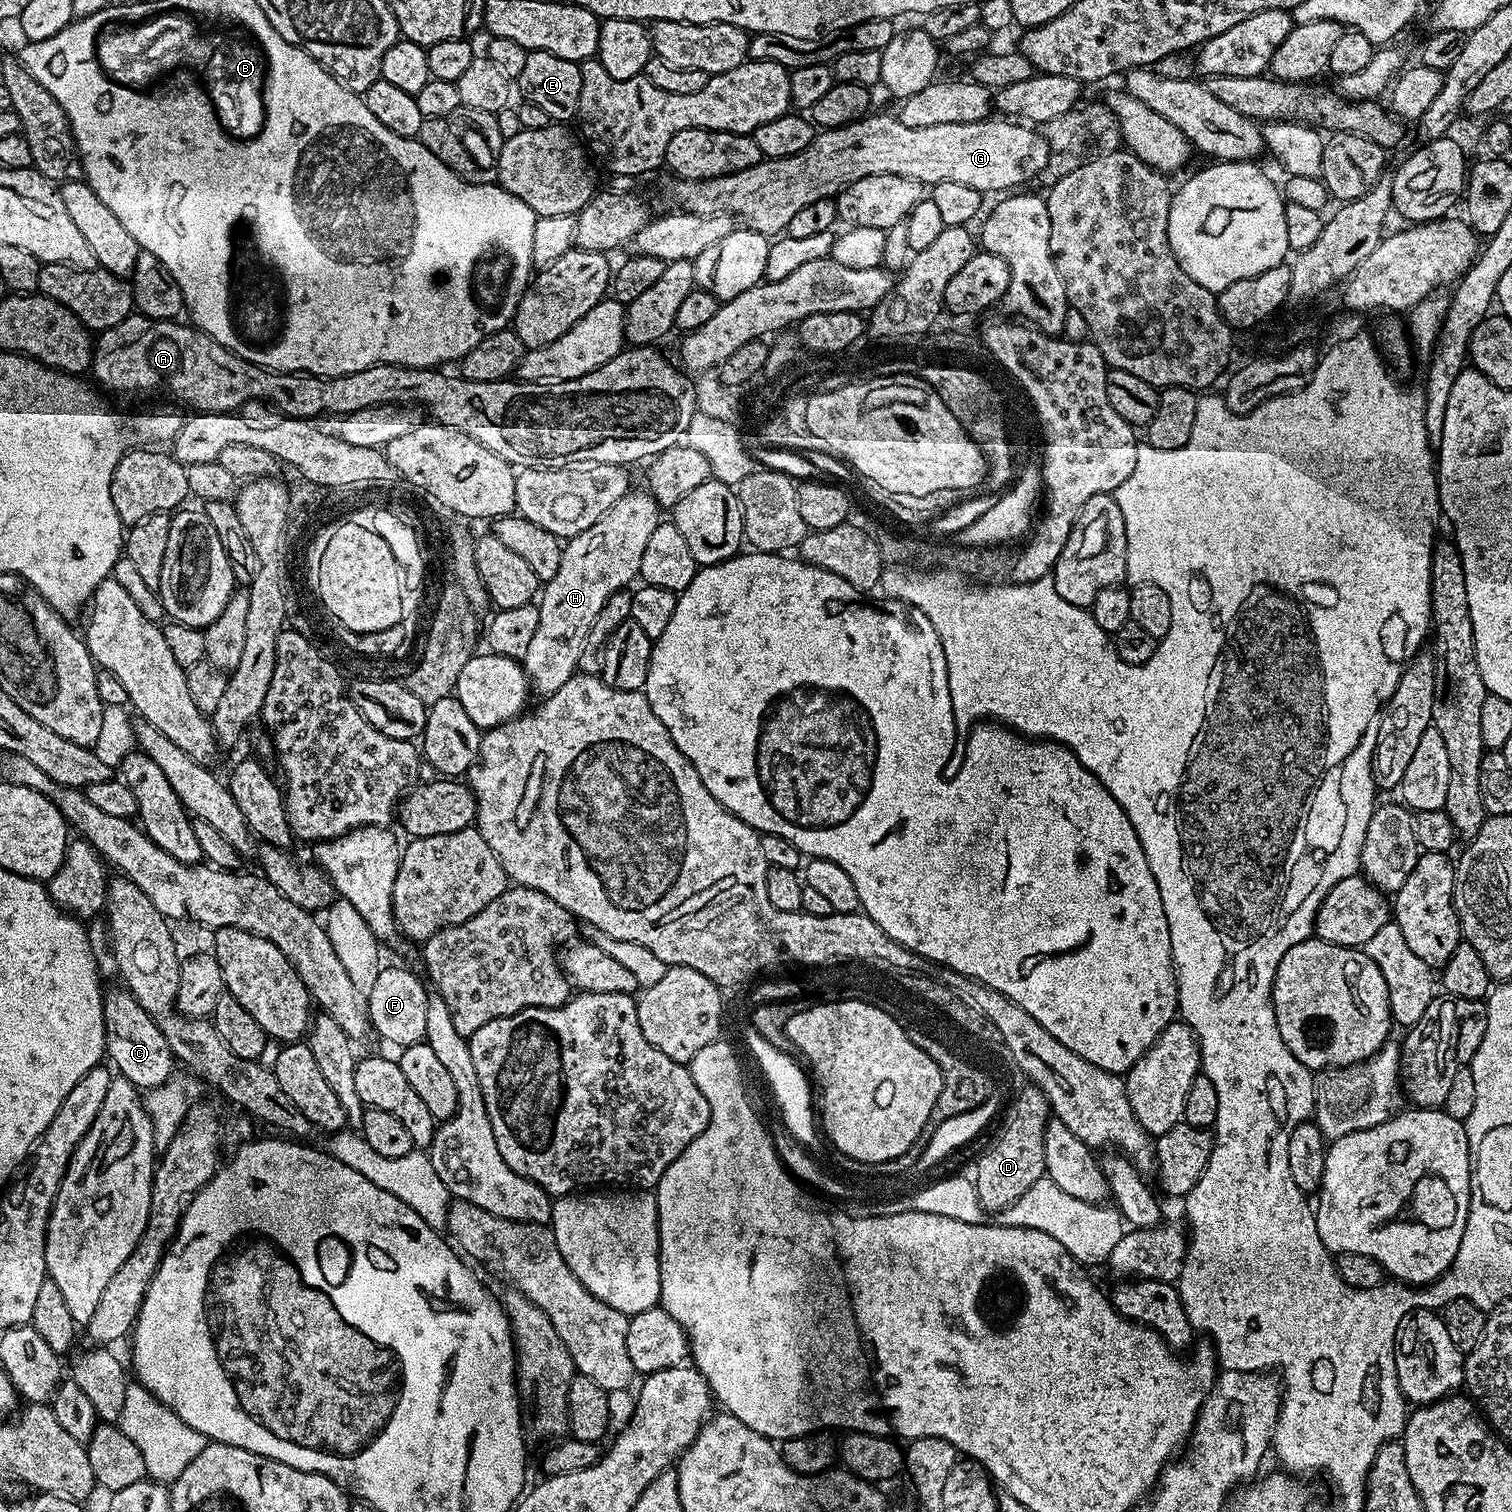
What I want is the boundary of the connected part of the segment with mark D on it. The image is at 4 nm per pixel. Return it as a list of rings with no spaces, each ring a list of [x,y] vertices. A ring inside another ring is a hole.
[[[1027,1087],[1017,1094],[1012,1105],[1008,1104],[1003,1109],[1000,1137],[981,1154],[976,1164],[976,1196],[981,1206],[989,1208],[992,1214],[999,1214],[1004,1208],[1010,1207],[1046,1174],[1044,1135],[1050,1119],[1050,1107],[1042,1089]]]

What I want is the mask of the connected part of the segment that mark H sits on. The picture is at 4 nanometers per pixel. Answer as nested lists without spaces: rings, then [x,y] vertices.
[[[630,490],[622,498],[618,498],[618,502],[614,502],[614,506],[610,506],[610,510],[606,510],[606,514],[602,514],[602,518],[598,518],[598,522],[594,522],[590,530],[582,530],[582,534],[571,537],[563,545],[561,566],[539,593],[538,631],[534,633],[534,639],[530,641],[530,647],[522,661],[533,693],[540,692],[541,697],[554,694],[564,683],[570,682],[572,676],[577,675],[580,655],[590,634],[590,626],[594,626],[594,618],[598,618],[602,606],[615,592],[625,591],[629,587],[628,583],[639,577],[646,542],[650,542],[650,534],[654,534],[654,530],[662,522],[660,513],[662,507],[648,490]]]

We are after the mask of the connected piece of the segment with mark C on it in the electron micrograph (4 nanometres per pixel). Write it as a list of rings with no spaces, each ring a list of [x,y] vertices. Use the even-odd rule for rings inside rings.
[[[117,986],[103,993],[104,999],[104,1050],[107,1059],[112,1059],[111,1067],[119,1075],[130,1081],[137,1090],[147,1090],[162,1086],[174,1075],[178,1061],[162,1034],[160,1025],[153,1020],[142,1006],[133,998],[132,993]]]

